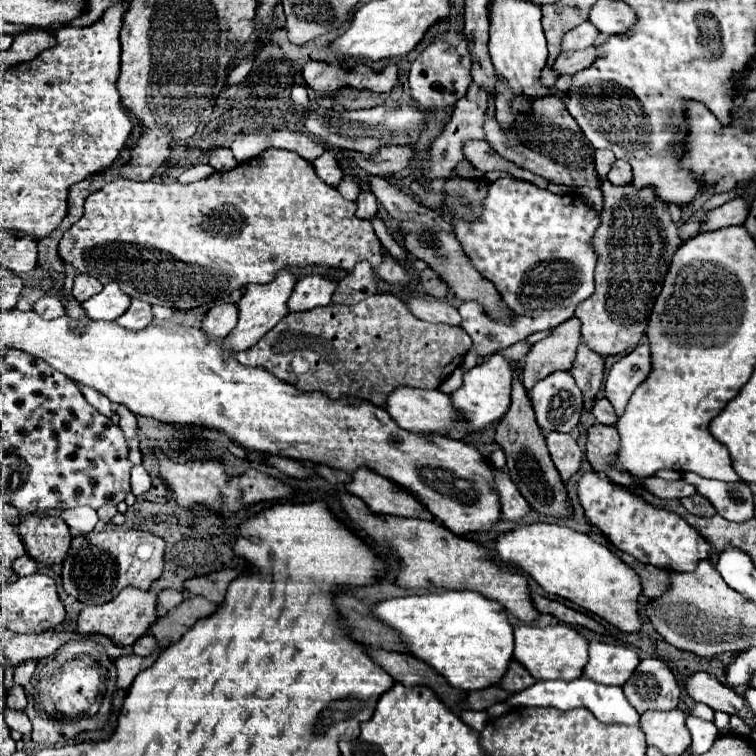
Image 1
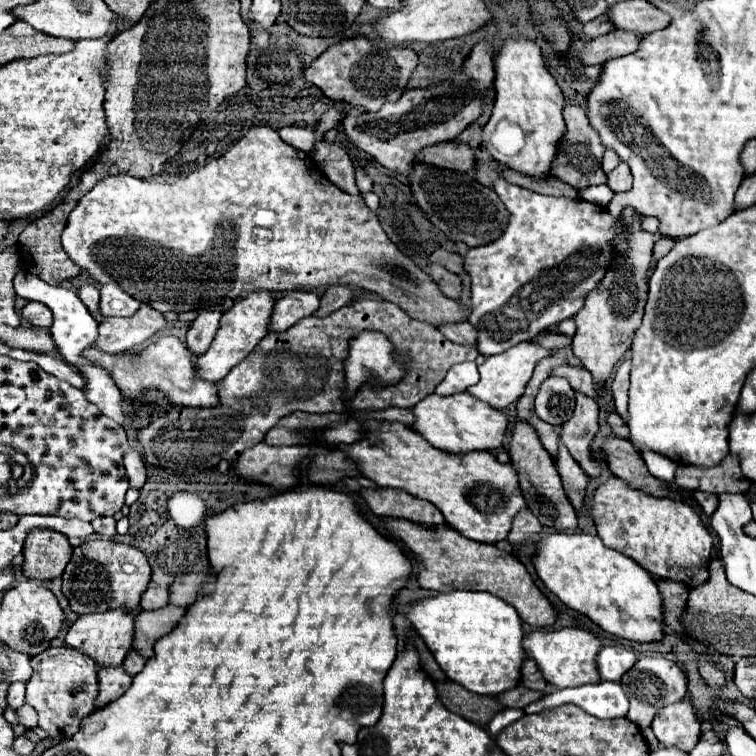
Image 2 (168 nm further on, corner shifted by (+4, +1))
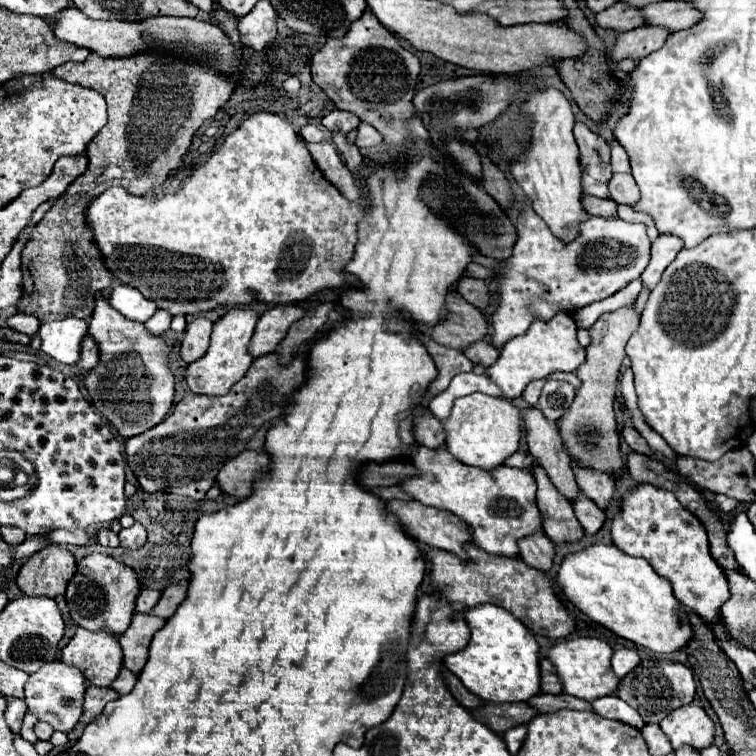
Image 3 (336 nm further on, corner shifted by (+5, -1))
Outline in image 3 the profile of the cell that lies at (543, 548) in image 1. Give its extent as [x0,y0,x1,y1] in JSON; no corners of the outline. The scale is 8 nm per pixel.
[556,544,692,654]

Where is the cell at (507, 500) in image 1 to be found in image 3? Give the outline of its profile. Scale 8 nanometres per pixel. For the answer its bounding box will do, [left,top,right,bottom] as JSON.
[518,532,554,570]

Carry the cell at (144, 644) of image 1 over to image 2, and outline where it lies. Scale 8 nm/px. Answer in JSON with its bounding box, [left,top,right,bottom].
[123,650,145,676]

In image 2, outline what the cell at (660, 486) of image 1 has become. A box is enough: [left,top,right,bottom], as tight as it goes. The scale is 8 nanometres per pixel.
[673,454,753,494]

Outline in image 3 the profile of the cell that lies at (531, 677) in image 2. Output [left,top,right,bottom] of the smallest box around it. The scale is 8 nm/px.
[540,658,562,694]

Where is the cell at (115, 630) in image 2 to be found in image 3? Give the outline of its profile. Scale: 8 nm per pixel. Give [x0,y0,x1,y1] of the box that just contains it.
[62,628,122,686]

